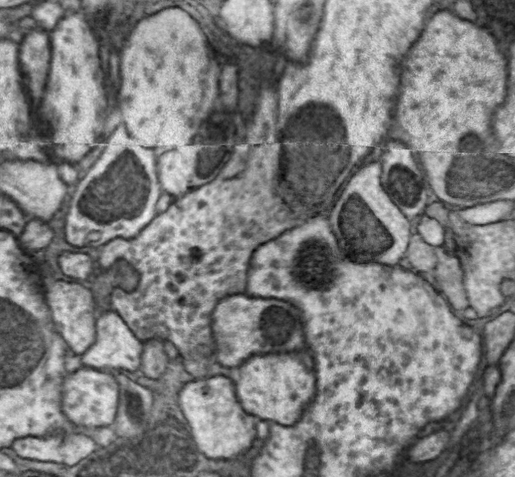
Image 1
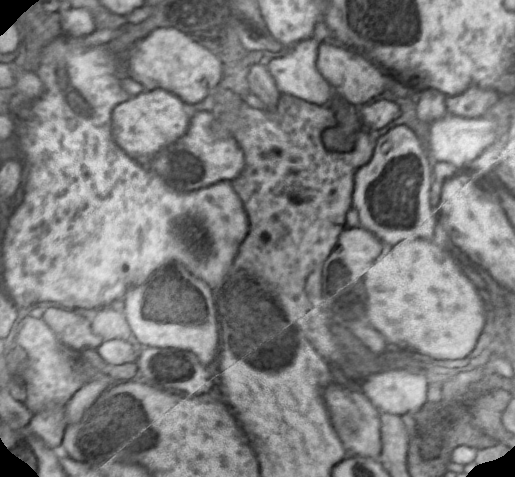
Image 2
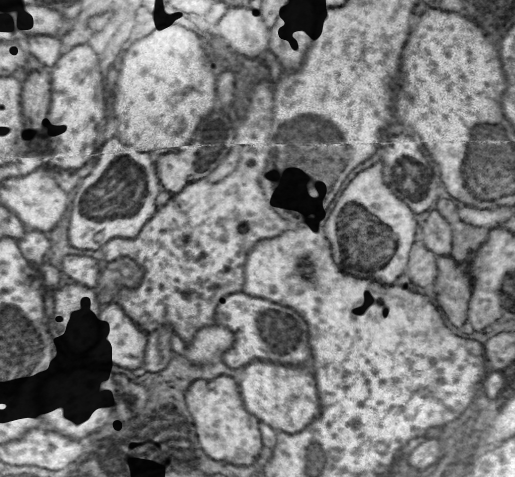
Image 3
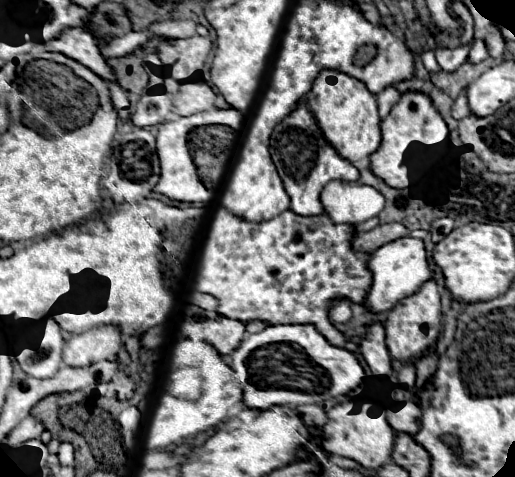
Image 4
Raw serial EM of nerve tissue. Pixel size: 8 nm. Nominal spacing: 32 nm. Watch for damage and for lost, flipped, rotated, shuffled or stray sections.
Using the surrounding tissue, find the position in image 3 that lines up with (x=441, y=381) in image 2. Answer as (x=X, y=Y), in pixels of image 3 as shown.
(x=207, y=14)

